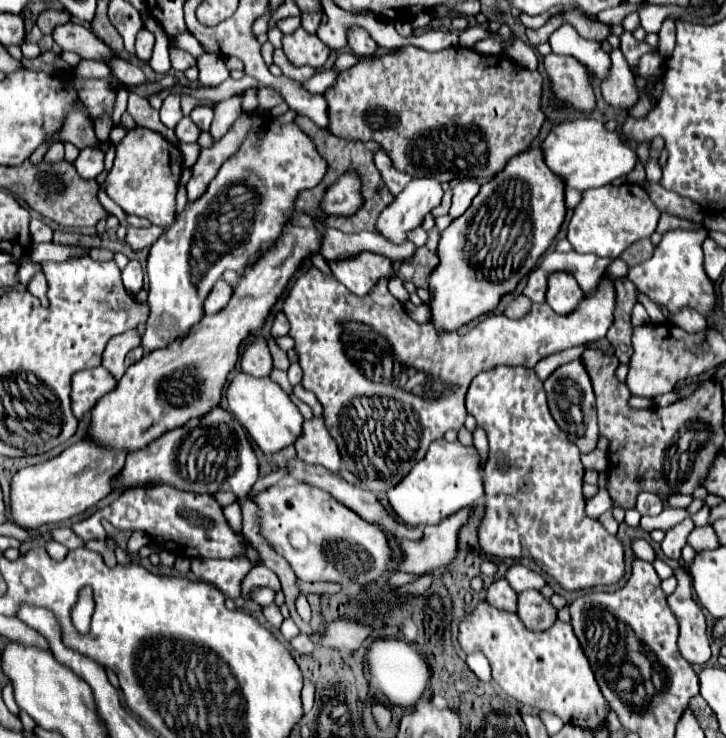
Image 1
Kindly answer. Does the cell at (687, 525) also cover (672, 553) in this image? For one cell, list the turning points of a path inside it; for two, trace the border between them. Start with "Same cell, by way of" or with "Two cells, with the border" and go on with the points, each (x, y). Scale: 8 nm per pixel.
Same cell, by way of (669, 550)

